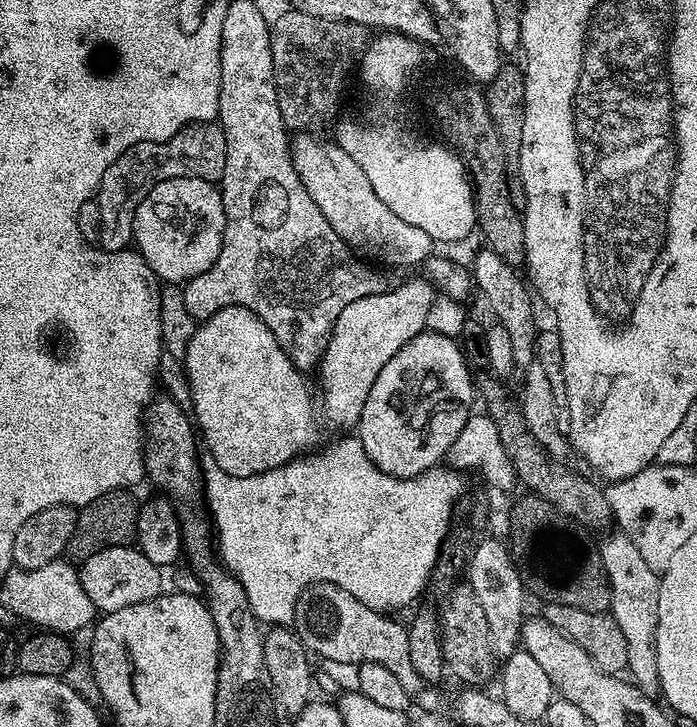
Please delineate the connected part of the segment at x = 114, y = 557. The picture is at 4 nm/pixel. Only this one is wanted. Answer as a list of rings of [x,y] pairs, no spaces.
[[[114,546],[98,550],[79,565],[78,571],[82,590],[86,590],[86,598],[90,598],[92,605],[101,613],[122,610],[122,606],[134,606],[138,602],[153,600],[162,592],[161,569],[140,553],[139,547],[136,546]]]

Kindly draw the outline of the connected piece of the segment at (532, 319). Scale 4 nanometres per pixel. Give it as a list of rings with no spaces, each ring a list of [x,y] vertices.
[[[481,247],[482,250],[470,263],[472,279],[478,292],[484,295],[488,308],[493,312],[495,323],[500,324],[506,330],[510,330],[510,347],[514,353],[514,362],[517,369],[529,368],[536,359],[536,312],[532,309],[533,293],[529,285],[522,279],[513,265],[508,264],[492,248]]]

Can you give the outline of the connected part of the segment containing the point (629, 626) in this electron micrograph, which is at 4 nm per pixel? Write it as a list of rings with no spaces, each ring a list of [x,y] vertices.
[[[615,535],[600,544],[600,557],[608,575],[612,595],[610,615],[618,622],[618,630],[622,630],[622,635],[626,638],[627,671],[632,672],[631,679],[637,688],[641,688],[648,696],[656,698],[660,696],[656,657],[660,576],[654,570],[650,570],[650,566],[646,566],[642,554],[638,554],[638,546],[634,546],[634,542],[630,542],[628,536]]]

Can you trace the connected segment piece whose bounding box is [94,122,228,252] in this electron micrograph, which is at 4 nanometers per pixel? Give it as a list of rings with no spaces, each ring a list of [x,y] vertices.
[[[193,122],[169,140],[143,140],[131,144],[102,174],[100,190],[94,199],[100,207],[99,247],[105,252],[122,252],[133,243],[132,223],[136,207],[155,184],[179,176],[193,176],[218,182],[226,170],[228,138],[216,122]]]

